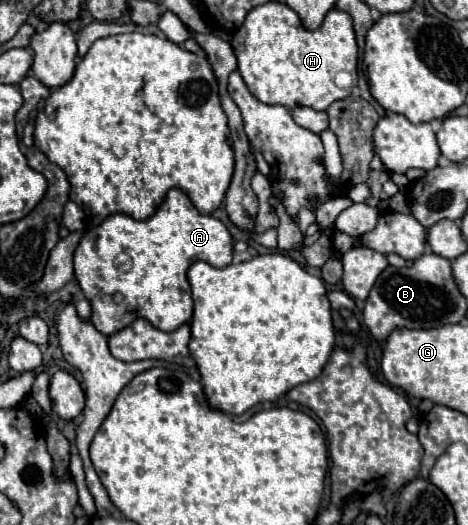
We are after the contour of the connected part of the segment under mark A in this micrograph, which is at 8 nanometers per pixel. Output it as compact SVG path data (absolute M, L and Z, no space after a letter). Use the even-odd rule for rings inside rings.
M171 189L165 201L155 211L155 215L151 215L149 219L137 221L127 215L109 215L101 225L85 231L73 253L75 279L83 295L91 303L91 323L95 323L95 329L107 337L131 325L135 319L147 319L153 327L161 331L175 331L193 315L193 299L187 283L187 269L195 261L205 261L213 267L225 267L231 263L231 257L233 247L227 227L211 215L197 213L193 203L181 189ZM113 293L121 293L125 299L121 303L113 303Z

